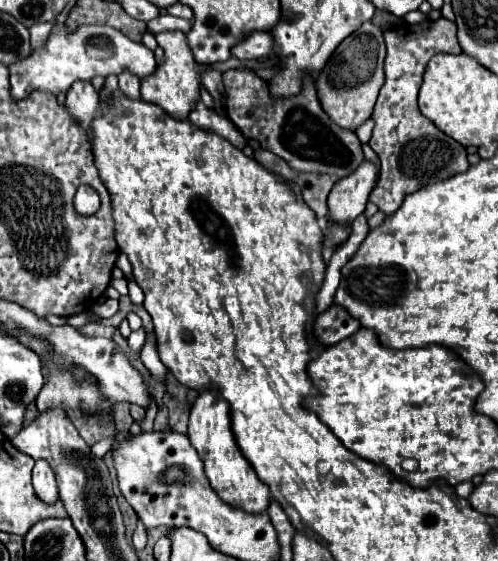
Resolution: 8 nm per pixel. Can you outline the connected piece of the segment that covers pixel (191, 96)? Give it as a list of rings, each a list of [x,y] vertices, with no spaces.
[[[161,32],[155,36],[157,44],[165,50],[165,58],[159,62],[155,74],[141,80],[141,98],[149,104],[161,106],[177,120],[187,120],[193,106],[199,102],[199,72],[195,70],[195,58],[183,32]]]

